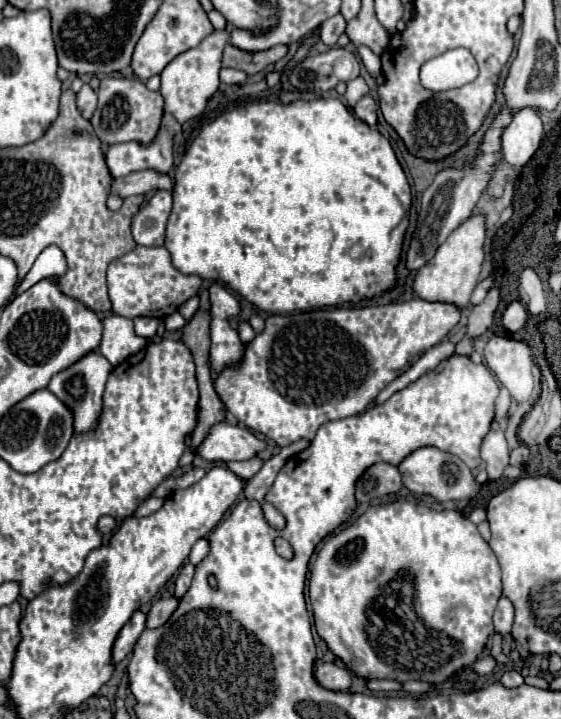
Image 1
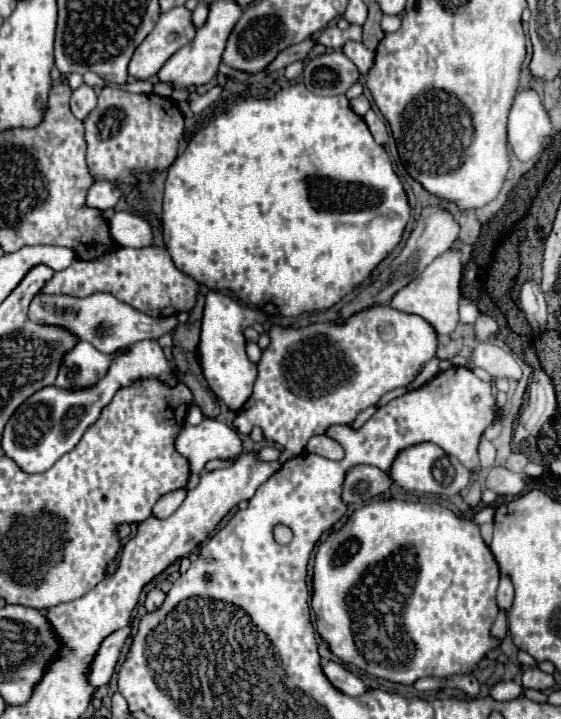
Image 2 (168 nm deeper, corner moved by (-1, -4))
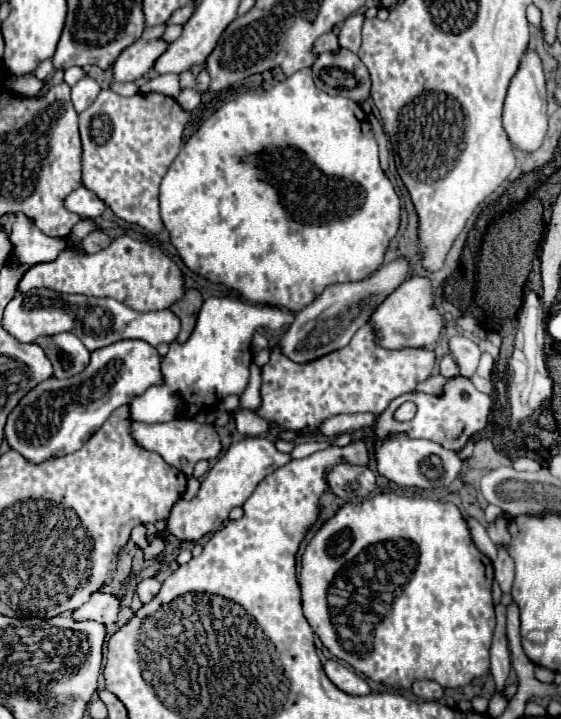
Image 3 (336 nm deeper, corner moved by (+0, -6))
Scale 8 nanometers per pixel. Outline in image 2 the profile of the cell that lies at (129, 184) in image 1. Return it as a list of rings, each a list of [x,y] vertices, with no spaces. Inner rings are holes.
[[[97,180],[87,190],[85,204],[95,210],[109,210],[119,202],[119,196],[121,196],[121,190],[117,184],[111,184],[107,180]]]

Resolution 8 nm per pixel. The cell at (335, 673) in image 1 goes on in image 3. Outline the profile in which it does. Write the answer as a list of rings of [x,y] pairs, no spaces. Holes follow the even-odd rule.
[[[328,660],[324,664],[324,672],[326,676],[346,694],[354,694],[354,696],[362,696],[362,694],[370,694],[370,686],[366,684],[364,678],[360,678],[358,674],[354,674],[352,670],[348,670],[344,664],[340,664],[338,660]]]

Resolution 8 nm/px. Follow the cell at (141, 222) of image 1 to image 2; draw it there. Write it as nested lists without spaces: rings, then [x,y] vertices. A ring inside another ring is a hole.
[[[128,211],[115,212],[109,218],[109,236],[119,246],[143,248],[151,244],[149,224],[140,215]]]

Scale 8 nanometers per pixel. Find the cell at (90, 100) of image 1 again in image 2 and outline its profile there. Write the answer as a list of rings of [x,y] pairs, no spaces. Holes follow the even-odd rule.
[[[81,84],[77,90],[71,94],[71,112],[79,118],[85,120],[85,116],[97,106],[97,94],[91,86]]]

